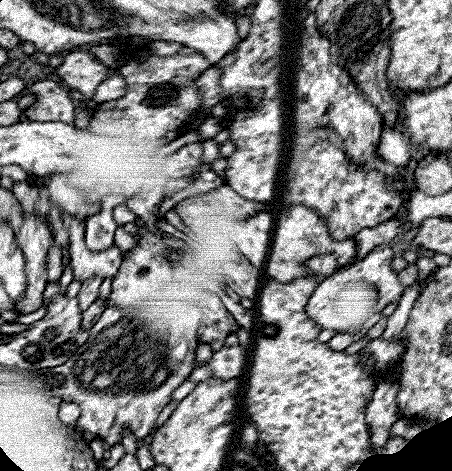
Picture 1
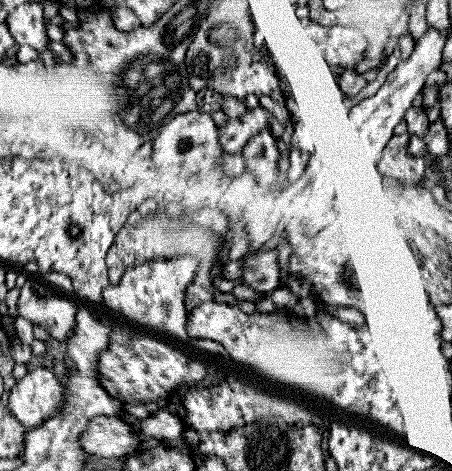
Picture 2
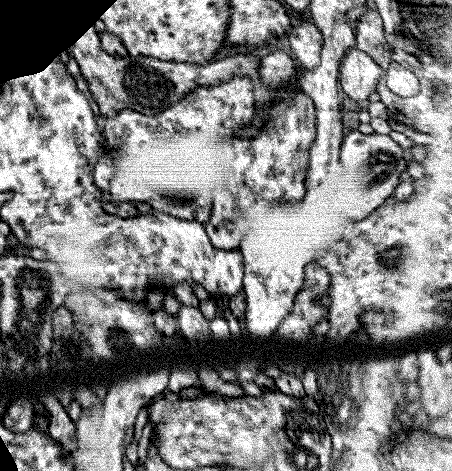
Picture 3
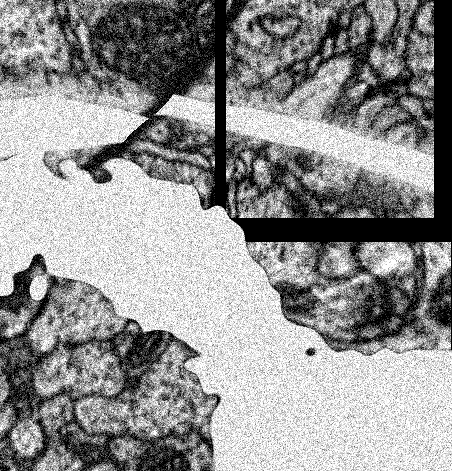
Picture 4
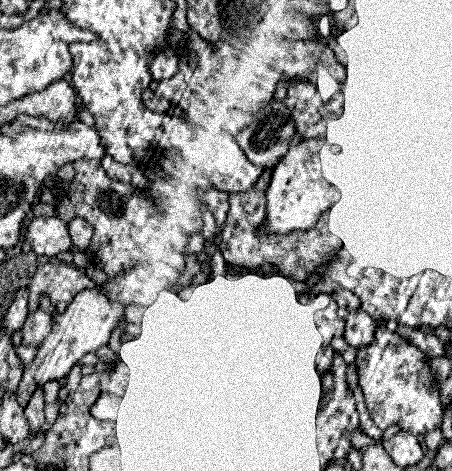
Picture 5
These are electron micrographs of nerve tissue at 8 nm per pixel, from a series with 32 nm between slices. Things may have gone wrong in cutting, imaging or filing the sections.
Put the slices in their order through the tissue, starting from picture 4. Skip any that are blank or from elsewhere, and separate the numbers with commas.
4, 5, 1, 2, 3

